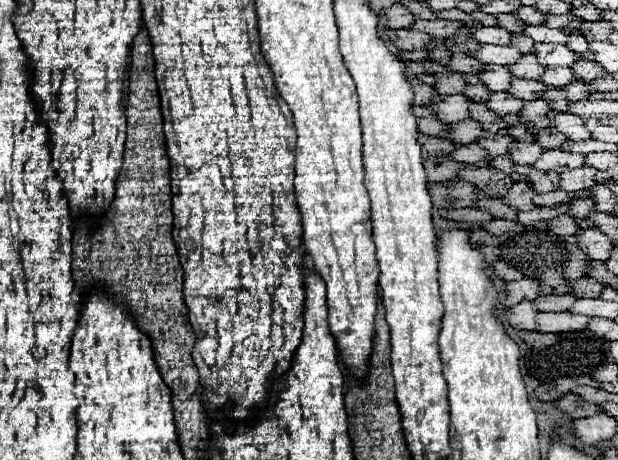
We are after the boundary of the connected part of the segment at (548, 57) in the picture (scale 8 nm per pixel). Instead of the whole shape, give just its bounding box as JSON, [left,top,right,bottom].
[535,43,581,67]

